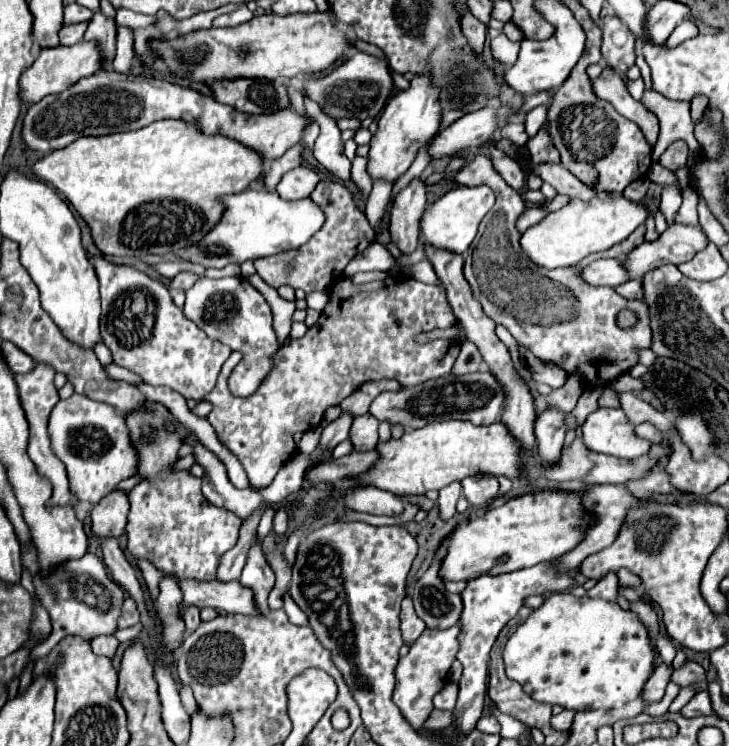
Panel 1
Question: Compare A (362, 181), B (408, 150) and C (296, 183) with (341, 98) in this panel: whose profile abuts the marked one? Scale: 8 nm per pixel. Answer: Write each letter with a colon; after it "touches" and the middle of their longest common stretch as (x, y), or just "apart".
A: apart
B: touches (385, 104)
C: apart

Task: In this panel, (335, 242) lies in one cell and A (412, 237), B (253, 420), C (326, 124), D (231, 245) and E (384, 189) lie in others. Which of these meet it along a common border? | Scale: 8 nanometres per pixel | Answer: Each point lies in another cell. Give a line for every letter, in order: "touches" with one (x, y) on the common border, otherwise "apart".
A: apart
B: touches (334, 282)
C: touches (336, 179)
D: touches (308, 239)
E: touches (369, 225)

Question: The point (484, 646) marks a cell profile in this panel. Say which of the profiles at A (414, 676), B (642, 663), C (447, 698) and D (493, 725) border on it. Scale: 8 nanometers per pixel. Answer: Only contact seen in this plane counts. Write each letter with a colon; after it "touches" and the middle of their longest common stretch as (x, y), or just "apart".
A: touches (457, 641)
B: touches (557, 593)
C: touches (457, 696)
D: touches (478, 719)

